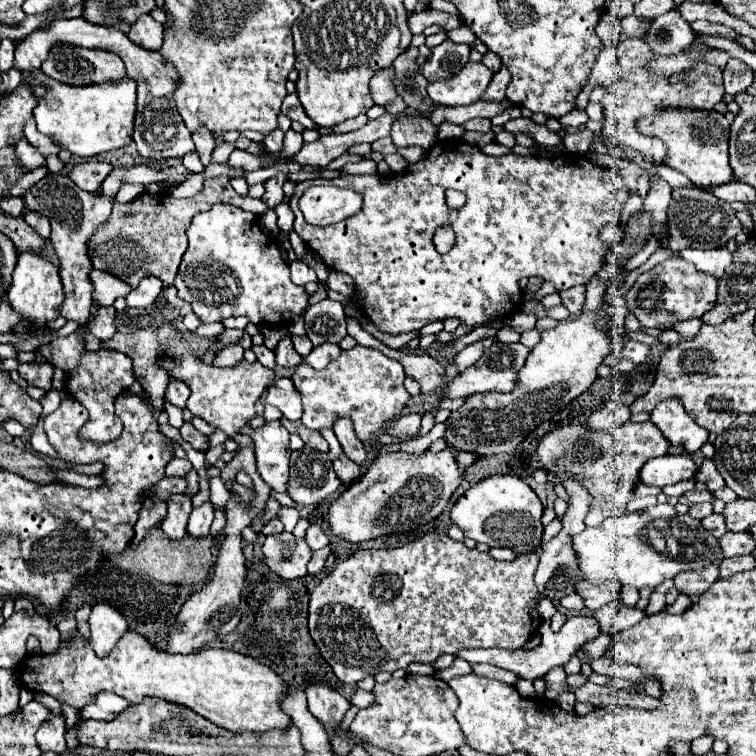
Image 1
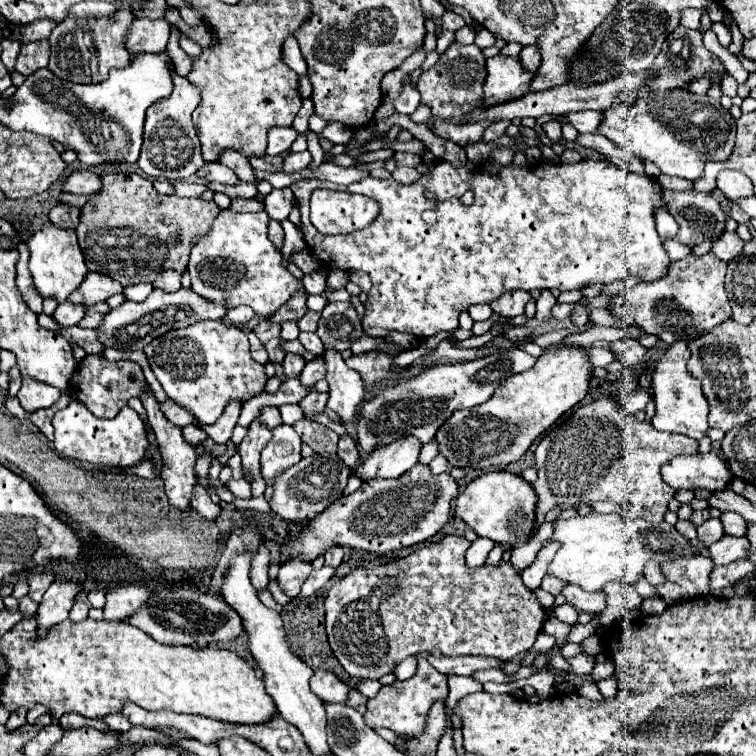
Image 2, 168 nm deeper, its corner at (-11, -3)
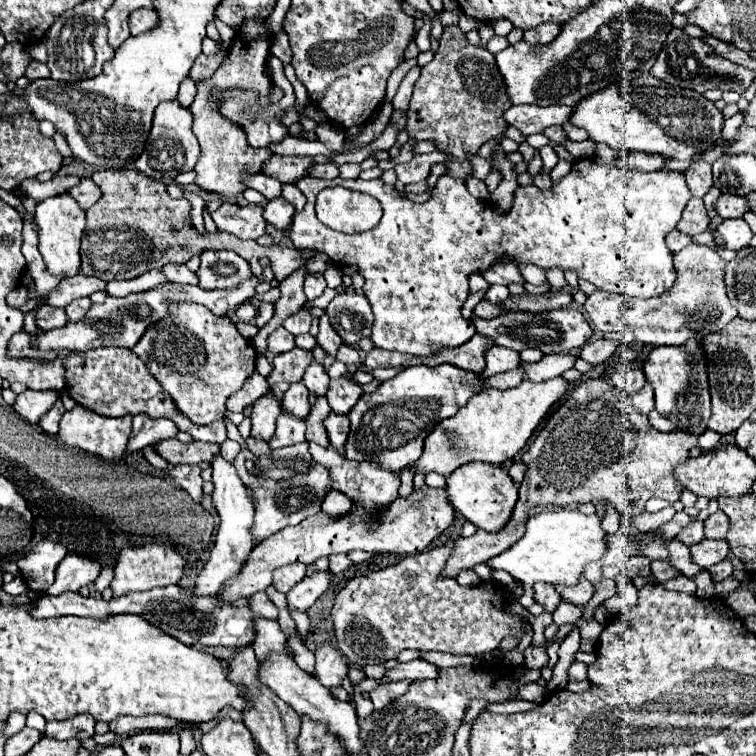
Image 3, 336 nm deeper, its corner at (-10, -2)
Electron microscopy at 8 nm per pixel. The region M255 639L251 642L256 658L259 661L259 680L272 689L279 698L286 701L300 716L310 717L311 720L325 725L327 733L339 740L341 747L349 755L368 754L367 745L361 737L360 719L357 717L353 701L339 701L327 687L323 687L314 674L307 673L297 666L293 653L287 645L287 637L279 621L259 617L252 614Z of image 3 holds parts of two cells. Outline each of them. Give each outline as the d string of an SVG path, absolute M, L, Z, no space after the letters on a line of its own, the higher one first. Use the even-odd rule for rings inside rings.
M252 614L252 621L255 639L251 642L250 647L253 648L259 664L264 663L272 653L293 658L293 653L287 645L287 637L279 627L279 621L254 614Z
M272 653L258 666L259 680L272 689L279 698L286 701L300 716L325 725L327 733L339 740L341 747L349 755L368 754L367 745L361 737L360 719L357 717L353 701L339 701L327 687L323 687L314 674L307 673L297 666L295 660L278 653Z

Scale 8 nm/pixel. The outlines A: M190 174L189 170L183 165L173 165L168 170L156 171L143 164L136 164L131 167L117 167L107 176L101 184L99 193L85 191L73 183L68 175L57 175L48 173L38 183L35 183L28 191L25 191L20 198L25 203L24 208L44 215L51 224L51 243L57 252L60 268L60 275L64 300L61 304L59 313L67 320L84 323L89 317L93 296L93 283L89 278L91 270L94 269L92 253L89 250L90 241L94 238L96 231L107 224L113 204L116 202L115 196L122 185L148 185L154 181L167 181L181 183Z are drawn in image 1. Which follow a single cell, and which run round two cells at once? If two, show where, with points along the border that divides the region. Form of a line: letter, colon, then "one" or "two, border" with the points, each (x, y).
A: one

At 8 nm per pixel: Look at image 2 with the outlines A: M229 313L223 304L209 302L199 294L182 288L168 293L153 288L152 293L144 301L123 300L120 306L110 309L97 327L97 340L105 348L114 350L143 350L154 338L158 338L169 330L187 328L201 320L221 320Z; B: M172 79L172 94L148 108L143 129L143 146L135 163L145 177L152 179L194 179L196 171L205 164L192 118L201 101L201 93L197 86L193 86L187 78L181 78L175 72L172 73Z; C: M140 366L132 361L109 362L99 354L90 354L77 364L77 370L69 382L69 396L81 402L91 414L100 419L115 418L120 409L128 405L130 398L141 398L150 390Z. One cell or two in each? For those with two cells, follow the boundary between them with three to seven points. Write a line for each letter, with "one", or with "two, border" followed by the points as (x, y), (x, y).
A: one
B: one
C: one

